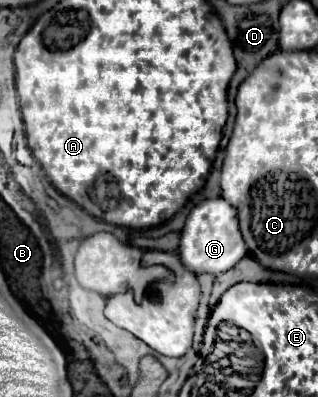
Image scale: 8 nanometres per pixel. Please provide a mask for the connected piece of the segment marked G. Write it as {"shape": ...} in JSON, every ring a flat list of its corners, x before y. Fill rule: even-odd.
{"shape":[[224,198,202,200,186,218,180,238,180,260,194,274,222,274,236,266,246,256,246,244,242,240,236,208,230,206]]}

